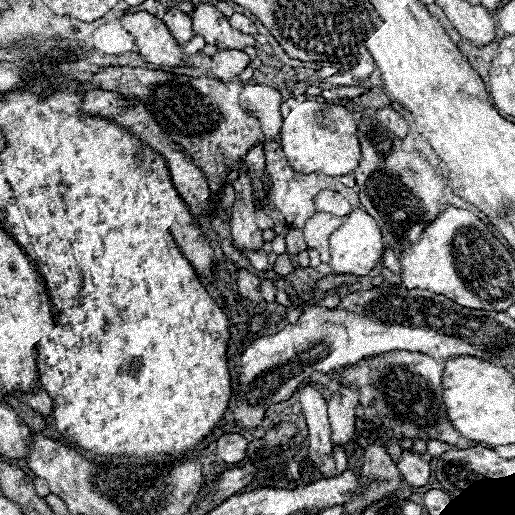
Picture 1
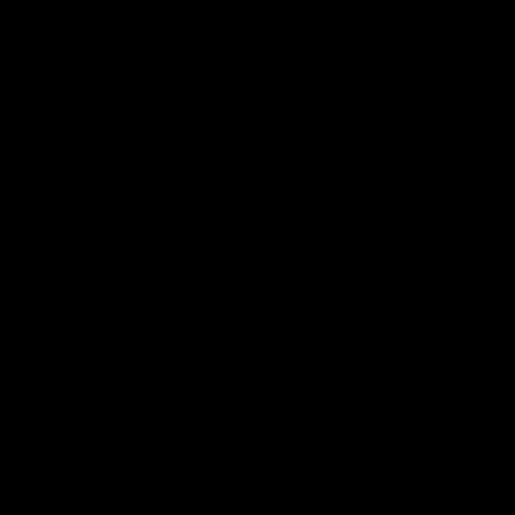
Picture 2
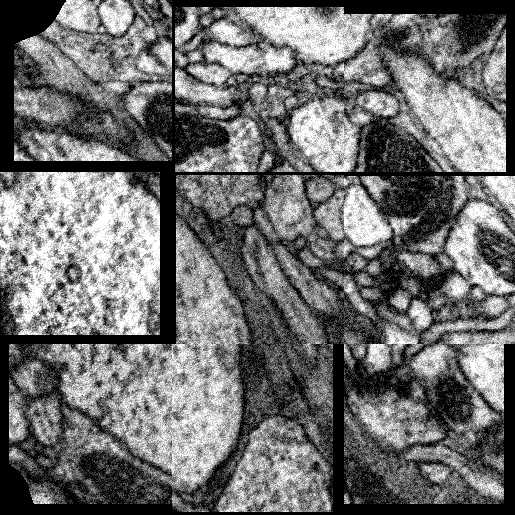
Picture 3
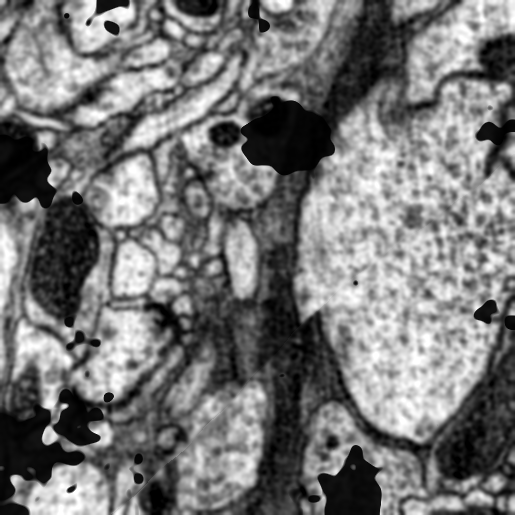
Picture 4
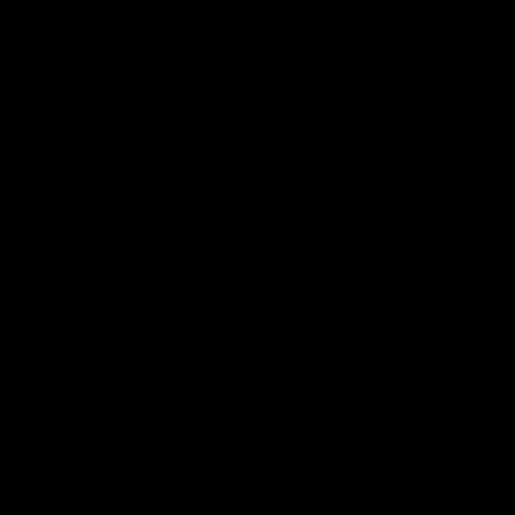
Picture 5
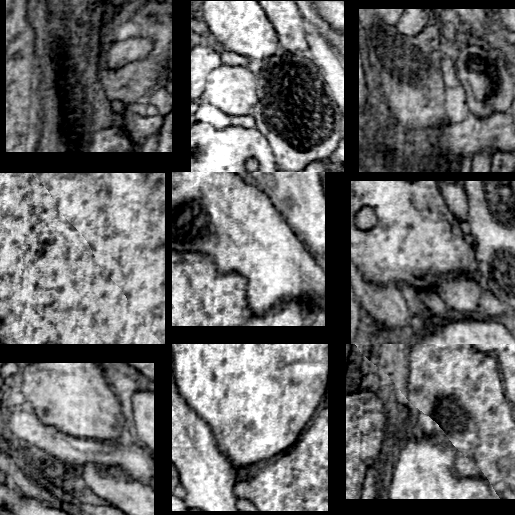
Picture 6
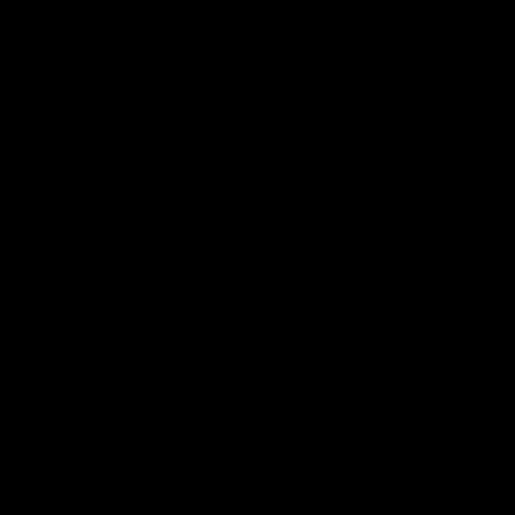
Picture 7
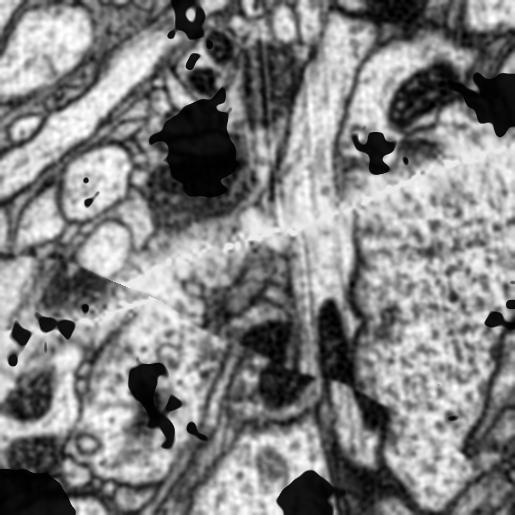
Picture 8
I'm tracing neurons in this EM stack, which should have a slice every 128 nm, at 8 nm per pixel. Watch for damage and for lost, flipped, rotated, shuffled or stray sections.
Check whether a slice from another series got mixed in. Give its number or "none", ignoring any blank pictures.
none

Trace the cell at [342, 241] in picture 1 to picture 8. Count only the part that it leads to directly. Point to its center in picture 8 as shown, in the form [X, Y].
[106, 250]

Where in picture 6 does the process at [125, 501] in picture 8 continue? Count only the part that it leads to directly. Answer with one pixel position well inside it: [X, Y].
[386, 307]

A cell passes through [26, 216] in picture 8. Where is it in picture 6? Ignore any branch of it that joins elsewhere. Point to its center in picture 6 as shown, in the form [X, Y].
[283, 14]

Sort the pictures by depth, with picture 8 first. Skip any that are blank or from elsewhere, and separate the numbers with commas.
8, 6, 4, 3, 1

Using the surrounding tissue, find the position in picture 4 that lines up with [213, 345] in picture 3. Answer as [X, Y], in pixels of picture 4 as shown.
[339, 313]

